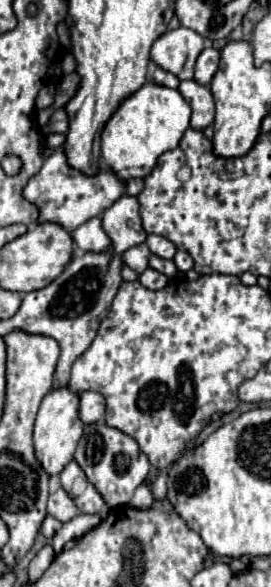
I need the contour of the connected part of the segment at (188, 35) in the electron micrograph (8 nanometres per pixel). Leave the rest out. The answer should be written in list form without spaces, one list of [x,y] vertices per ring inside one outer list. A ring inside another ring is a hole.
[[[189,28],[167,30],[153,42],[151,60],[163,70],[173,72],[179,80],[193,78],[193,66],[201,50],[205,48],[205,38]]]

